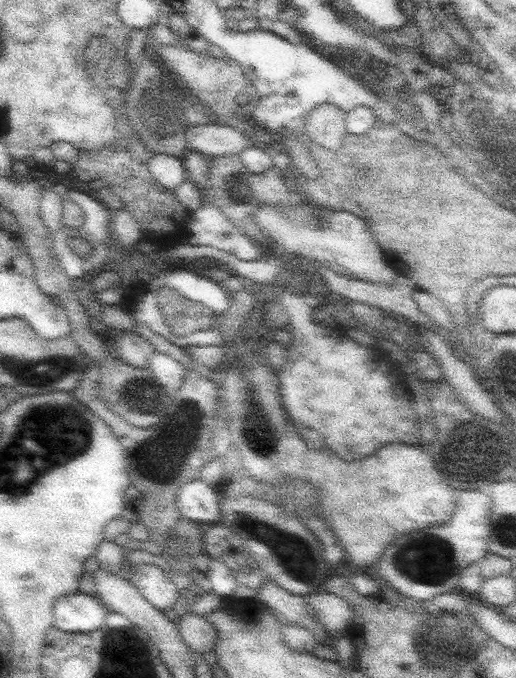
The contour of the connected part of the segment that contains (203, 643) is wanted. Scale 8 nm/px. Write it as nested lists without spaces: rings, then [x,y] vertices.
[[[183,614],[181,620],[177,622],[179,634],[183,642],[193,650],[201,654],[209,654],[217,642],[217,630],[211,622],[207,622],[205,616],[197,614]]]

